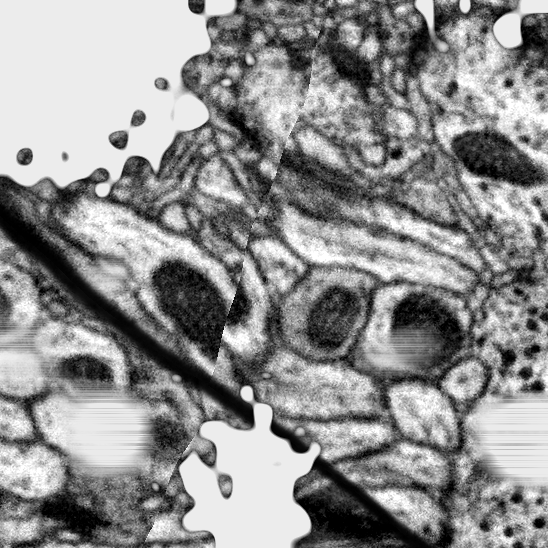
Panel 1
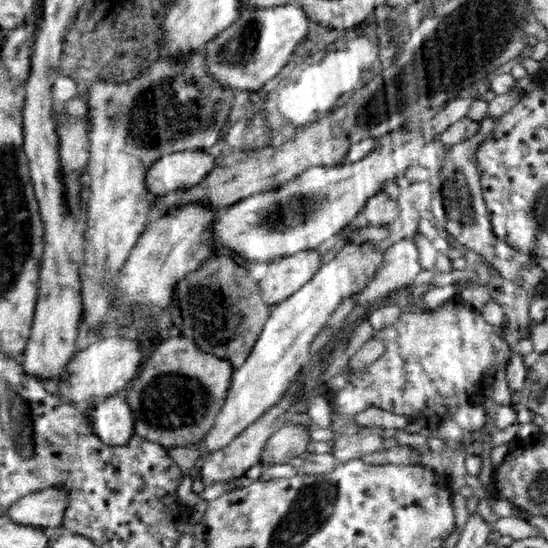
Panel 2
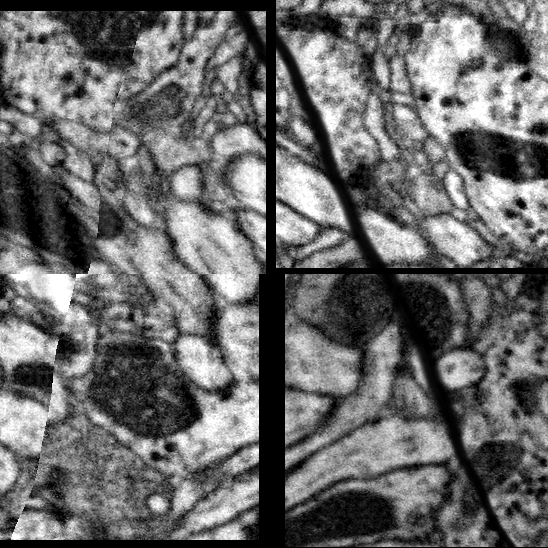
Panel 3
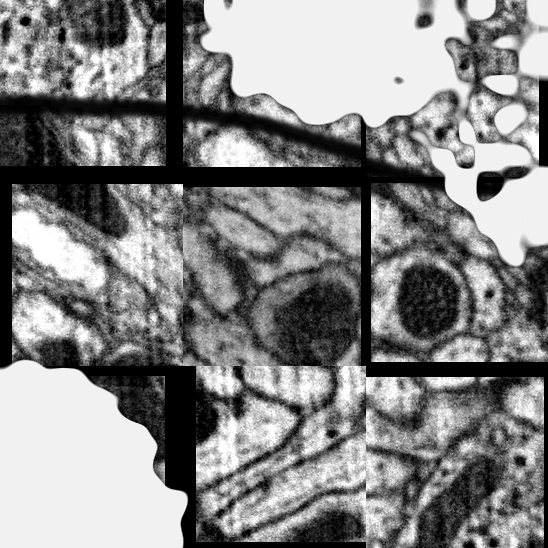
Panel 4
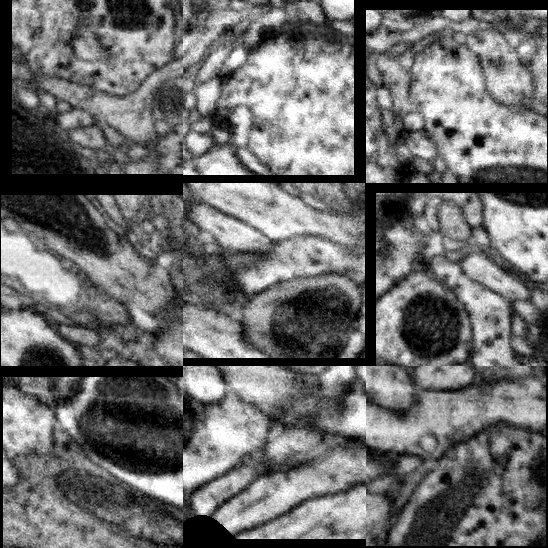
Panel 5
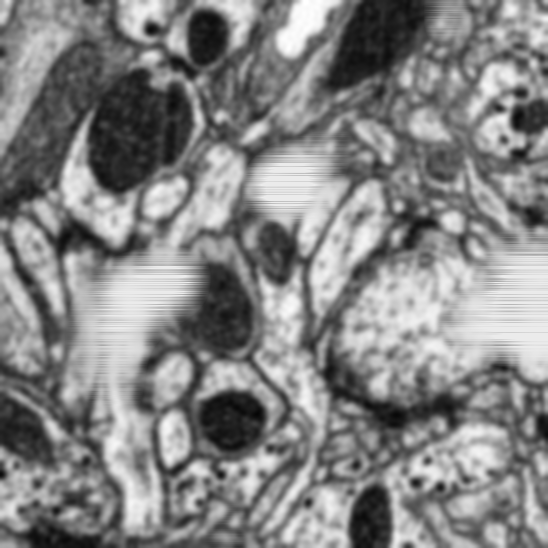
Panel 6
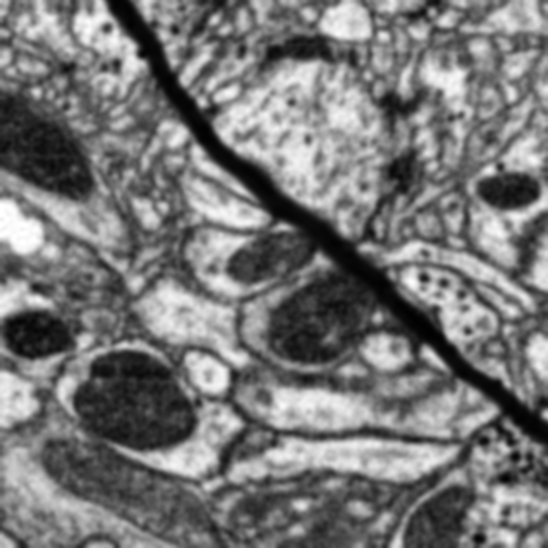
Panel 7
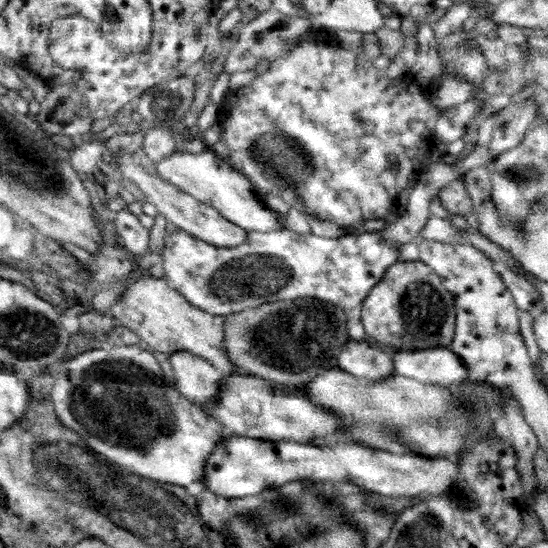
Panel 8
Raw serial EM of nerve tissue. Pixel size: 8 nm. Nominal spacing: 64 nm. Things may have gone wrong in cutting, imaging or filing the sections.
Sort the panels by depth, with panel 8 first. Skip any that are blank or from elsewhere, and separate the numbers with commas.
8, 7, 6, 5, 4, 3, 2, 1

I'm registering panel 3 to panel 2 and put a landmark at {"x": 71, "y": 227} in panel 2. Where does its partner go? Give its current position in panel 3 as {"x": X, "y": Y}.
{"x": 321, "y": 457}

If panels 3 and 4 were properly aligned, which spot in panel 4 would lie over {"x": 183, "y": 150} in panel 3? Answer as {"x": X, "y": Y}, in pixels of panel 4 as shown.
{"x": 154, "y": 126}

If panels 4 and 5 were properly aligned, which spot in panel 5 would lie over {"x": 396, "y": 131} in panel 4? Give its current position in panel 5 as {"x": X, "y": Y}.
{"x": 405, "y": 128}

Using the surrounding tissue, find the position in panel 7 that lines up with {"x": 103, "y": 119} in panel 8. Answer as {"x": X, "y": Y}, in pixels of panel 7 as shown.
{"x": 121, "y": 101}

